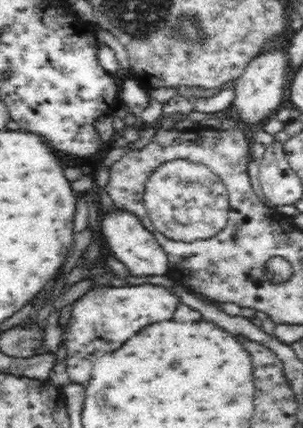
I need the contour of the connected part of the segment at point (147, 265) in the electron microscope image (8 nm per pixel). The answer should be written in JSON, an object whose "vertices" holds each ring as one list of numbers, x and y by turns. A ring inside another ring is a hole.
{"vertices":[[114,205,114,209,110,209,102,217,101,232,106,238,111,256,122,261,129,269,130,275,142,277,168,274,166,253,155,239,153,232,146,228,141,219,133,212]]}

